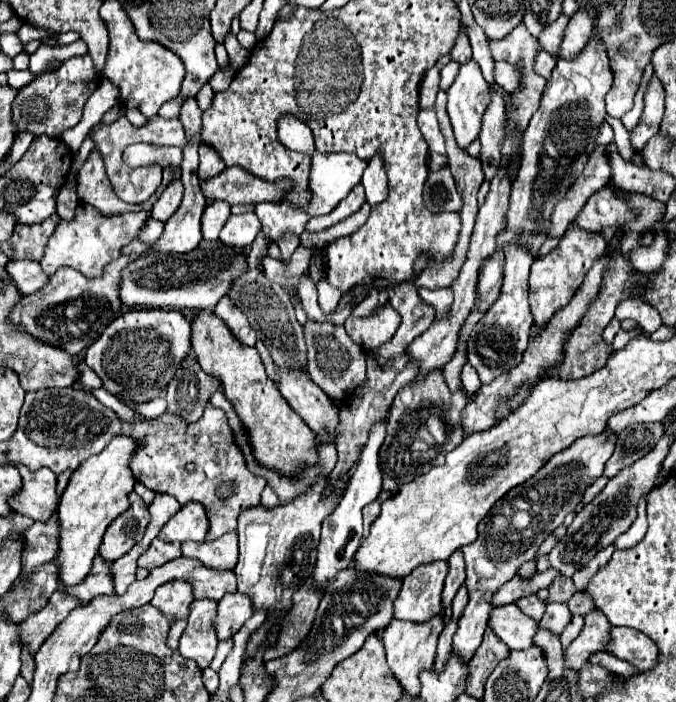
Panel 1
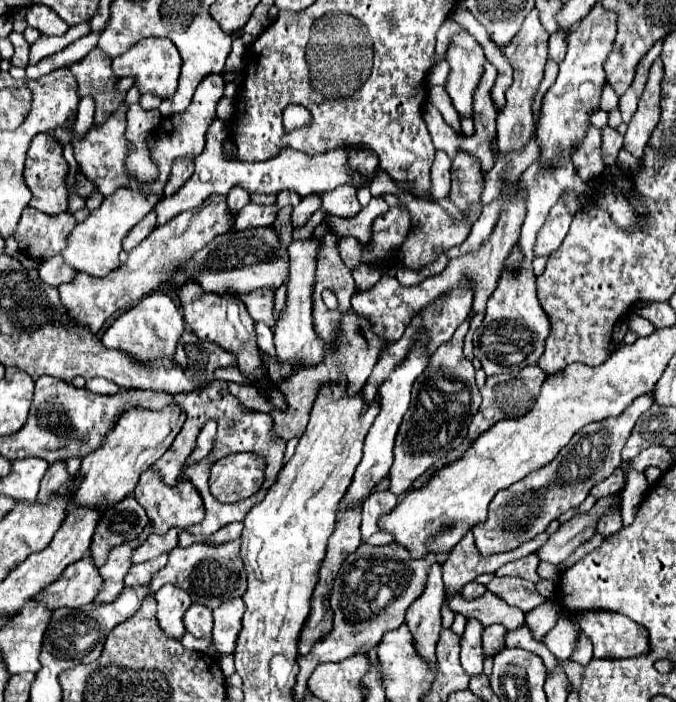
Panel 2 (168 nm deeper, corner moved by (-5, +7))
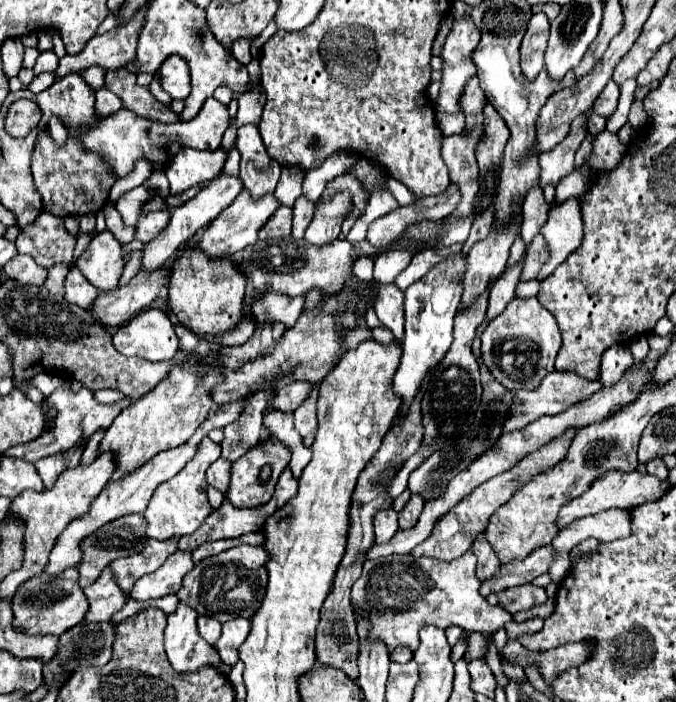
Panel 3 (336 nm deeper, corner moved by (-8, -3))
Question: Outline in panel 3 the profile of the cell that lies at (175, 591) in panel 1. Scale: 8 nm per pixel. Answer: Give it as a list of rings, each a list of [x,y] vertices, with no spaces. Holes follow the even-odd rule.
[[[178,603],[176,611],[168,615],[168,625],[164,631],[164,649],[170,665],[176,671],[196,671],[204,665],[214,665],[222,673],[230,669],[220,663],[214,647],[210,647],[196,629],[196,611],[192,607]]]

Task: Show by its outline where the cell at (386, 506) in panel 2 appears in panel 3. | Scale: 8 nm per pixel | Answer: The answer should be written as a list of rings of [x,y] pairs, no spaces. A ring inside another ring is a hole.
[[[382,509],[374,515],[376,543],[386,543],[398,531],[398,513],[394,509]]]

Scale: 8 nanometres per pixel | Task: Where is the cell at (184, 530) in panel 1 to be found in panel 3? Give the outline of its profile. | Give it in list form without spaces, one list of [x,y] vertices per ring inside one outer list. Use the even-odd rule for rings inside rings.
[[[206,437],[200,443],[196,457],[170,481],[164,481],[164,483],[160,483],[160,487],[156,487],[156,491],[148,503],[148,509],[144,511],[144,517],[148,521],[148,537],[158,539],[158,541],[166,541],[174,535],[194,533],[202,525],[202,521],[212,513],[212,507],[206,497],[206,487],[208,487],[206,469],[216,459],[220,459],[220,445],[212,443],[212,439]]]

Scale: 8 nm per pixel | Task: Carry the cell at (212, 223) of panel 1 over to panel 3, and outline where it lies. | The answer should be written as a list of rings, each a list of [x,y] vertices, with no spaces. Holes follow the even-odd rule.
[[[256,125],[238,127],[236,149],[242,155],[240,179],[244,183],[244,191],[248,191],[252,199],[260,199],[266,193],[274,191],[282,167],[266,155]]]

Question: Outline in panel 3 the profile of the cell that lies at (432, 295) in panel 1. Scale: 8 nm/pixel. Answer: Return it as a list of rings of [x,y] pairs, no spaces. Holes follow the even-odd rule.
[[[484,107],[484,135],[476,147],[476,159],[480,167],[480,189],[484,191],[484,175],[492,169],[500,169],[500,159],[508,141],[508,127],[500,113],[492,107]]]

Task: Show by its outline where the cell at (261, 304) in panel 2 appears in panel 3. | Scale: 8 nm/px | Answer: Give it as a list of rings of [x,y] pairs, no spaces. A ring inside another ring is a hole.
[[[268,293],[264,299],[256,299],[252,305],[252,319],[256,323],[282,323],[286,329],[290,329],[296,319],[302,313],[304,295],[300,297],[288,297],[282,293]]]

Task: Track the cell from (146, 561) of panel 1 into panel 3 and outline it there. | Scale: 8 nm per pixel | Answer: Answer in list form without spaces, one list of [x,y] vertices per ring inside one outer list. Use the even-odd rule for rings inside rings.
[[[148,539],[146,547],[142,553],[116,559],[110,563],[116,581],[120,583],[120,589],[124,593],[130,593],[132,585],[146,573],[156,571],[174,551],[178,549],[178,539],[168,539],[168,541],[156,541]]]

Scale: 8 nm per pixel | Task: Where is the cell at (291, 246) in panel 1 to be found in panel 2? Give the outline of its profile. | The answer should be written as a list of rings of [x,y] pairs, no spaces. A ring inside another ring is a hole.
[[[319,195],[303,197],[301,203],[293,209],[293,227],[303,227],[319,207],[321,207],[321,197]]]

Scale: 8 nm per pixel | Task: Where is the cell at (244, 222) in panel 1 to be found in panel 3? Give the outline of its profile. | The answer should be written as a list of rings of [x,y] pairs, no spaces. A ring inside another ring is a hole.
[[[280,207],[276,209],[276,215],[268,219],[268,223],[258,231],[258,239],[276,239],[290,235],[292,229],[292,209]]]

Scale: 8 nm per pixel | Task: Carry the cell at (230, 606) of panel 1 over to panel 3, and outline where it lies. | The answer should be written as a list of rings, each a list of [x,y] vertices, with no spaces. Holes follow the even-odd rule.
[[[230,619],[222,625],[222,635],[216,643],[216,651],[220,655],[220,661],[226,667],[234,667],[238,661],[238,647],[244,643],[244,639],[250,633],[250,621],[248,619]]]

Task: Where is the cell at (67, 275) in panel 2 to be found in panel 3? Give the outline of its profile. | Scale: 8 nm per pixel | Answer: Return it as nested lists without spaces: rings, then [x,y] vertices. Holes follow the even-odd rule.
[[[70,267],[66,279],[64,279],[64,299],[68,299],[68,303],[76,303],[78,307],[88,309],[92,305],[92,301],[96,299],[98,289],[92,287],[84,275],[80,273],[78,267]]]

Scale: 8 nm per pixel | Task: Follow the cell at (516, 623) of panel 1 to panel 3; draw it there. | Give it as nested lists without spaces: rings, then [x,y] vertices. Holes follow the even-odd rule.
[[[466,551],[462,557],[452,561],[440,561],[436,557],[412,557],[412,555],[390,555],[380,559],[366,559],[362,575],[352,585],[350,601],[356,617],[368,619],[368,639],[382,641],[392,653],[396,647],[418,647],[418,631],[422,625],[450,627],[456,625],[464,631],[476,631],[492,635],[504,629],[506,623],[514,621],[512,615],[500,605],[488,605],[480,597],[480,581],[474,575],[476,557]]]

